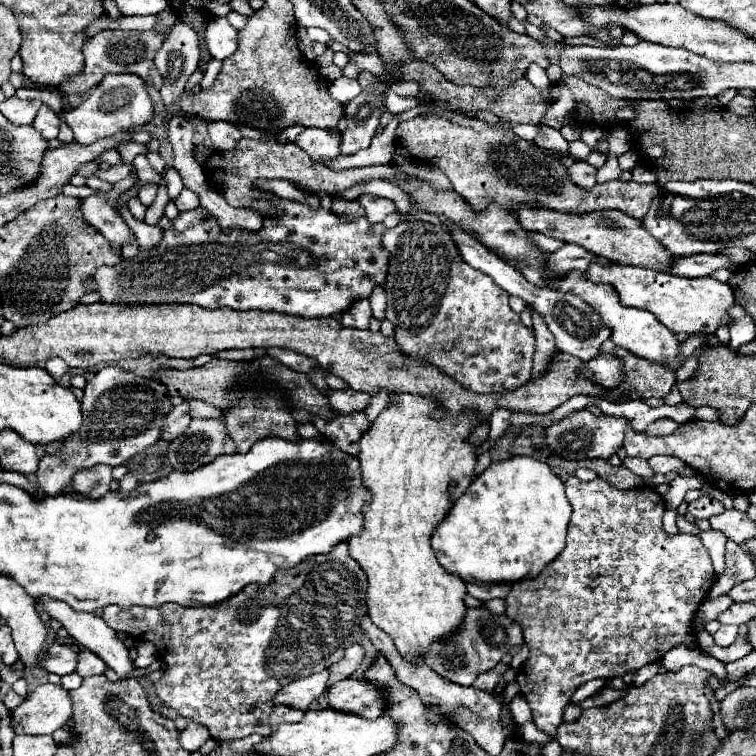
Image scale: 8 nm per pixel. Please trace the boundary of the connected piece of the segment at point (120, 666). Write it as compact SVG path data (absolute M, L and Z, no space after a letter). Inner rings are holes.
M40 598L40 602L44 604L44 610L46 610L52 618L56 618L56 620L62 622L62 626L68 630L68 634L70 634L80 646L84 646L86 650L90 650L90 652L94 652L96 656L100 656L100 658L108 664L108 668L112 668L120 678L130 678L130 676L138 670L136 664L134 664L134 660L130 658L128 648L124 646L124 642L116 636L116 632L114 632L108 624L104 624L104 620L102 620L100 616L88 614L88 612L74 612L70 606L60 604L58 600L50 600L50 598Z

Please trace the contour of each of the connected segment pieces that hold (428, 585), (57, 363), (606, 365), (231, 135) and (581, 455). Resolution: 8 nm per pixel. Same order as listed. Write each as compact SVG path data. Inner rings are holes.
M390 394L388 406L384 412L378 414L378 418L374 420L374 424L370 424L370 428L366 430L366 434L360 438L360 464L362 464L362 480L364 486L372 492L372 504L368 504L364 508L364 532L360 536L352 536L348 540L348 548L350 548L350 556L362 566L362 570L368 576L368 592L366 592L366 600L368 600L368 608L370 608L370 620L382 628L396 644L398 652L402 656L410 656L410 662L416 664L418 658L422 658L424 654L430 652L430 646L444 640L446 636L452 636L456 632L456 628L462 628L462 618L466 616L466 604L464 604L464 596L466 596L466 584L462 582L462 578L448 574L436 560L432 546L430 546L430 538L432 532L436 530L436 524L444 518L444 514L450 508L450 494L448 494L448 484L454 480L458 488L466 490L472 482L474 476L474 468L478 464L478 446L470 442L470 432L480 424L480 422L472 422L470 416L464 416L466 412L458 412L458 416L450 416L450 412L446 412L446 408L442 408L442 404L438 404L438 400L434 400L434 396L414 396L414 394ZM434 412L440 412L442 418L434 418Z
M54 358L54 360L48 360L48 362L46 362L46 370L48 370L56 380L60 380L62 374L68 370L68 364L62 362L60 358Z
M602 354L596 356L594 360L586 362L582 368L582 374L586 374L592 382L602 384L604 388L616 388L622 382L624 368L622 360L612 356L612 354Z
M208 122L208 134L210 134L214 150L218 150L218 152L236 148L238 140L242 138L238 128L228 122Z
M582 408L576 412L570 412L560 422L546 428L546 444L550 444L550 450L556 456L562 456L564 460L586 460L586 458L610 458L616 454L616 450L622 446L624 434L626 434L628 418L622 416L608 416L608 414L592 414L590 410Z

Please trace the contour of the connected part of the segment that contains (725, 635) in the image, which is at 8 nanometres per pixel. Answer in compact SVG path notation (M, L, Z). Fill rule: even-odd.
M720 626L720 630L714 634L714 642L718 646L730 646L738 638L738 626Z

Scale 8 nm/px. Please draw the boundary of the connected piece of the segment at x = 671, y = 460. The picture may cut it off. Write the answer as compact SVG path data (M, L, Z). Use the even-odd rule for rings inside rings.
M654 456L647 462L655 474L665 475L672 472L672 470L680 472L680 476L686 476L686 474L690 476L692 474L692 472L686 472L686 464L678 458L674 458L674 456Z

